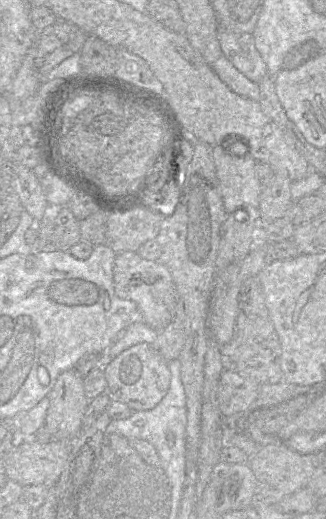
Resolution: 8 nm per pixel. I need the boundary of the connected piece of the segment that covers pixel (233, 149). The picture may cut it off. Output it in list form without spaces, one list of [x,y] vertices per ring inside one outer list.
[[[228,137],[223,144],[213,146],[213,160],[224,208],[227,214],[233,213],[239,208],[243,208],[249,213],[256,213],[263,189],[256,175],[256,160],[249,154],[249,147],[247,148],[244,143],[240,145],[232,143],[232,141],[243,143],[239,139]]]

